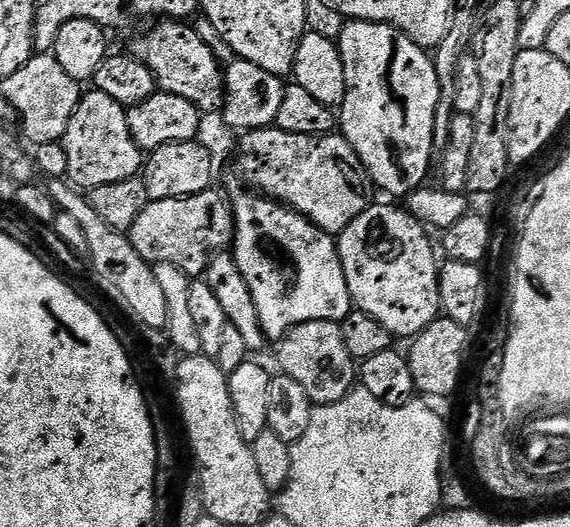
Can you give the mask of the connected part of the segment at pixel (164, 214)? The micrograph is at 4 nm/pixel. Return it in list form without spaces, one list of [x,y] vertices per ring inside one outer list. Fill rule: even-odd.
[[[210,189],[182,199],[152,200],[143,213],[135,217],[135,225],[131,225],[127,234],[131,245],[135,245],[135,253],[147,262],[179,265],[183,273],[201,277],[210,259],[232,244],[234,230],[230,200],[224,199],[217,189]]]

